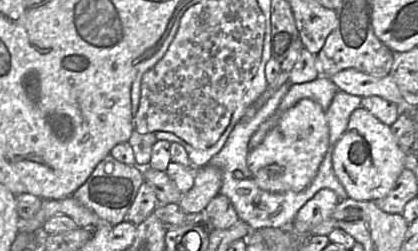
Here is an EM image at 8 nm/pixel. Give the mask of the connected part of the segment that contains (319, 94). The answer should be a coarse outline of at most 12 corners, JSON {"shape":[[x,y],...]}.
{"shape":[[326,76],[291,85],[276,113],[305,98],[326,112],[339,88]]}

